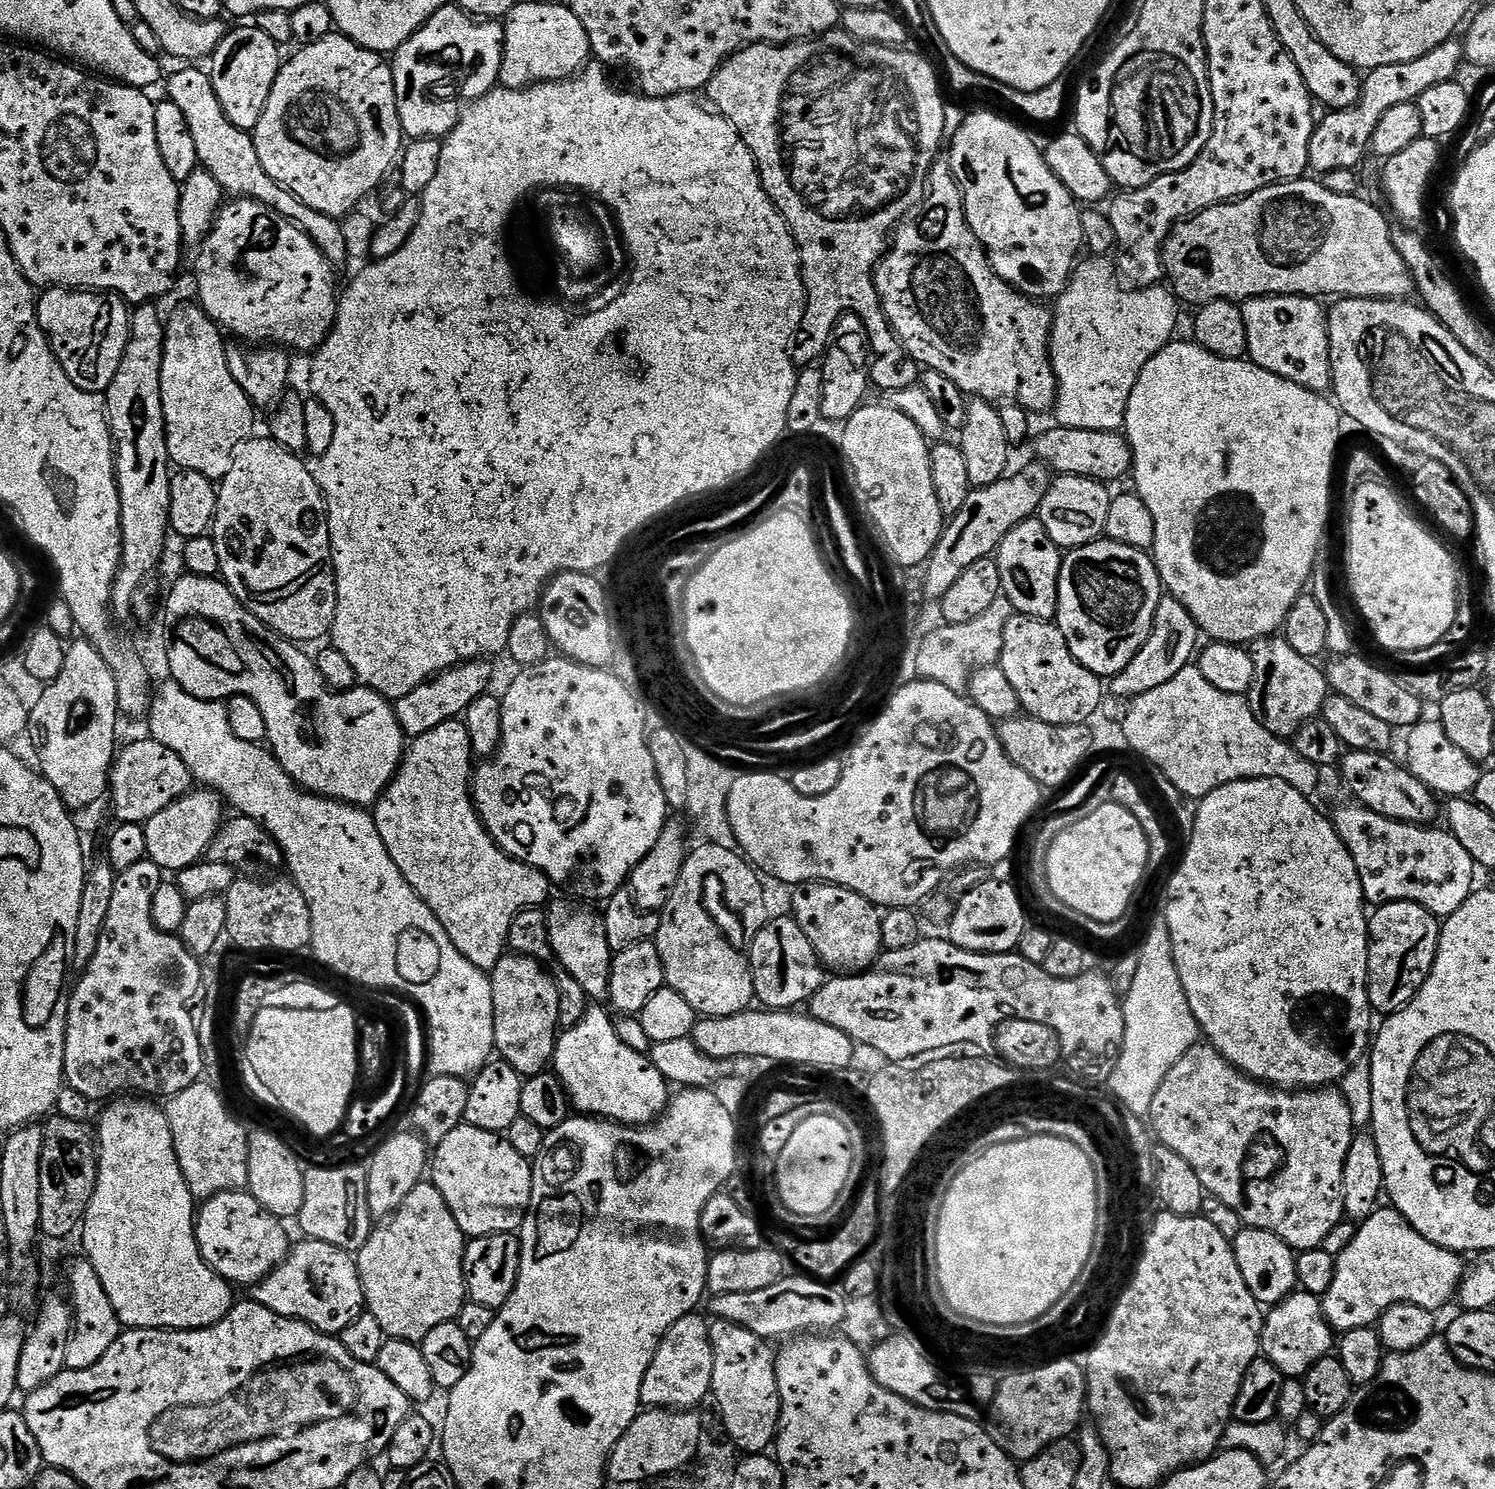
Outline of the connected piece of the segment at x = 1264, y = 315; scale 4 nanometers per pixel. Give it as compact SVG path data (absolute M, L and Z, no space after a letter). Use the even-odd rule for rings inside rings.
M1258 296L1254 300L1243 301L1246 322L1246 342L1248 356L1252 363L1286 378L1311 392L1327 393L1332 387L1332 363L1330 362L1330 338L1326 308L1319 299L1310 296Z

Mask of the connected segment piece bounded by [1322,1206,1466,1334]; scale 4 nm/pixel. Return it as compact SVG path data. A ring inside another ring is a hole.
M1377 1207L1372 1217L1357 1227L1350 1246L1346 1246L1346 1250L1336 1257L1334 1282L1330 1282L1330 1290L1322 1297L1324 1317L1328 1319L1333 1333L1343 1334L1350 1330L1373 1327L1382 1313L1395 1304L1413 1304L1440 1310L1451 1296L1453 1299L1457 1295L1465 1269L1466 1260L1461 1253L1434 1246L1434 1242L1422 1238L1422 1234L1418 1234L1418 1230L1414 1230L1414 1226L1410 1226L1410 1222L1406 1222L1404 1215L1395 1208Z

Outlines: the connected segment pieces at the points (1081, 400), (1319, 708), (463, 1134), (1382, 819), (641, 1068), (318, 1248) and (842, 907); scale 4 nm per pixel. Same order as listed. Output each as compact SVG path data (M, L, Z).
M1087 259L1077 263L1068 285L1054 300L1056 308L1052 317L1052 341L1048 347L1056 375L1054 417L1055 423L1062 428L1115 432L1124 427L1124 411L1130 402L1134 382L1138 382L1138 374L1142 374L1142 366L1146 366L1146 362L1150 362L1158 350L1172 343L1177 335L1176 323L1180 320L1182 304L1176 299L1176 293L1164 286L1125 286L1111 259Z
M1280 634L1253 640L1250 651L1254 658L1254 682L1252 689L1246 694L1246 699L1248 705L1252 707L1254 718L1258 718L1258 722L1266 726L1270 734L1281 738L1295 737L1296 731L1302 725L1317 719L1324 711L1324 703L1330 695L1325 669L1319 668L1316 660L1307 660L1302 654L1298 654L1298 650L1294 650L1294 646L1290 646L1290 642L1286 642Z
M459 1124L430 1156L430 1183L446 1198L465 1237L519 1233L532 1197L533 1165L501 1133Z
M1359 802L1351 803L1331 813L1330 819L1346 850L1350 850L1354 866L1358 866L1358 878L1369 905L1414 902L1437 918L1447 918L1472 895L1478 865L1450 831L1391 820Z
M604 1006L589 1007L583 1020L557 1035L551 1063L554 1075L567 1090L568 1103L577 1113L629 1126L651 1124L668 1108L669 1082L658 1074L651 1058L630 1050L618 1038L616 1020L608 1017L607 1007L600 1007Z
M307 1238L301 1241L301 1244L297 1248L295 1245L287 1258L265 1280L251 1289L251 1299L266 1306L266 1310L274 1310L274 1314L291 1320L301 1320L303 1324L309 1324L318 1332L339 1334L342 1330L346 1330L346 1326L350 1326L350 1322L354 1322L354 1318L358 1318L366 1311L356 1256L338 1246L330 1246L330 1242L318 1242Z
M802 884L794 887L791 915L798 922L802 934L810 938L810 946L814 946L820 963L833 973L867 972L881 955L881 913L877 905L841 884Z

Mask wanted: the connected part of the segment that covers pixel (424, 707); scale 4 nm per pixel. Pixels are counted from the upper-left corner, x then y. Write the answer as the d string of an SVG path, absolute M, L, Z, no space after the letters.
M487 659L467 660L465 664L459 664L456 668L450 668L432 679L422 682L410 694L406 694L400 700L395 701L394 707L398 726L402 726L405 737L415 738L426 734L426 730L434 730L434 726L442 726L442 722L463 717L464 711L479 696L485 695L492 684L492 668Z

